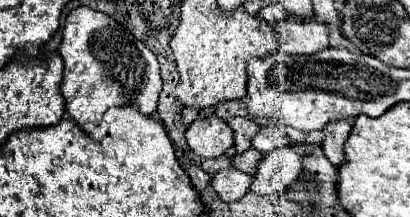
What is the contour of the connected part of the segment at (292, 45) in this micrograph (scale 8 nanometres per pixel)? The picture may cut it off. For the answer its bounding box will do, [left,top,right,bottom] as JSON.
[275,18,329,54]

